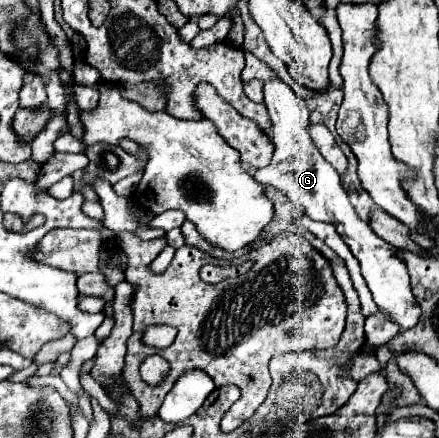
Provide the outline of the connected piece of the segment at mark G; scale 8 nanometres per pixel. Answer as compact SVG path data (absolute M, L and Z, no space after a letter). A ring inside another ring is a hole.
M273 78L265 82L265 106L269 110L271 118L272 141L275 145L273 160L269 166L255 170L255 180L261 184L271 184L291 200L305 206L305 214L315 221L335 224L337 232L343 236L345 244L351 248L355 258L361 262L361 274L373 294L375 304L391 314L391 318L399 324L401 330L409 330L417 324L421 316L421 308L417 306L417 300L413 298L413 290L409 288L409 270L405 268L405 260L401 260L401 254L391 244L385 244L367 222L359 220L355 214L347 192L341 188L339 174L335 168L317 152L313 138L309 136L309 108L303 104L303 100L291 90L289 84L285 84L281 78ZM285 160L285 170L273 166L281 166L279 162ZM313 202L313 204L309 204ZM321 210L328 210L322 213Z

